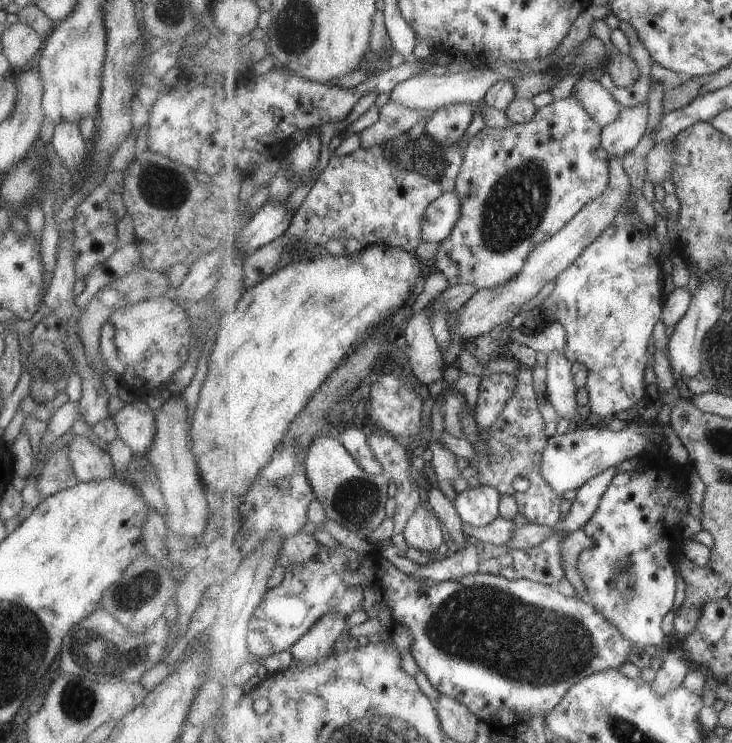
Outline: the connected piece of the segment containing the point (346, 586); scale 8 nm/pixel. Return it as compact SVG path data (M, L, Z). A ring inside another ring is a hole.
M321 545L315 558L310 558L307 562L295 563L288 566L286 568L285 580L283 580L278 587L268 589L262 597L248 597L248 599L239 606L239 632L243 642L246 644L247 651L258 654L263 659L267 656L271 656L273 652L289 651L304 634L307 634L312 629L312 626L315 625L316 622L319 622L330 613L339 613L346 618L347 616L351 616L355 610L363 609L366 612L367 610L371 610L373 606L376 607L377 610L379 610L379 608L385 608L385 606L388 607L389 610L391 610L391 620L397 622L399 625L408 627L411 631L413 644L411 645L410 652L415 658L419 668L425 672L432 686L440 694L460 700L461 703L472 710L473 714L487 721L495 721L496 718L493 716L497 714L497 710L507 707L515 710L515 712L531 711L533 714L543 713L547 716L556 709L556 706L563 700L565 693L567 693L572 686L575 686L577 682L581 682L584 678L587 678L593 673L598 673L599 671L621 668L625 662L629 661L630 653L636 648L636 644L632 640L629 640L609 619L606 619L606 616L591 600L586 601L585 599L575 596L564 596L561 592L553 590L551 585L541 584L529 579L513 580L501 575L473 573L462 576L461 578L441 581L434 586L426 586L423 579L405 574L392 562L389 562L389 559L385 559L376 551L362 555L343 545L338 545L338 547L334 549ZM354 560L360 562L360 568L351 571L349 570L349 566L347 566L347 562Z

